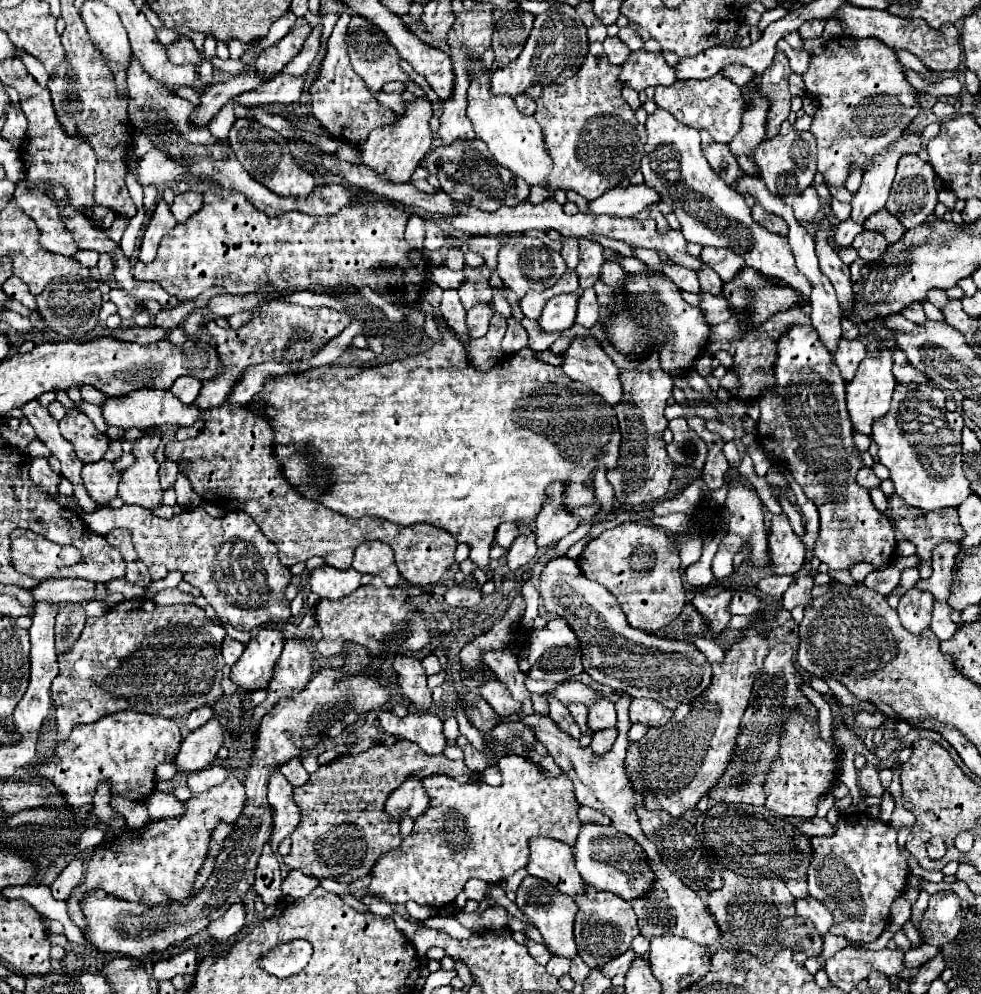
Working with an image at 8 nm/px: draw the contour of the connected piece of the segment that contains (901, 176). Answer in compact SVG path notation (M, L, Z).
M913 154L903 156L899 160L897 176L895 176L895 182L891 186L891 196L885 204L885 210L889 214L893 214L905 228L923 224L927 220L927 216L933 214L933 210L937 206L937 190L935 190L933 178L935 178L933 168L927 162L923 162L919 156L913 156Z

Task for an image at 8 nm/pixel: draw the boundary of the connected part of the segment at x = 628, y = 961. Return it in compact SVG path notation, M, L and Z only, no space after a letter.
M627 950L625 954L621 954L621 956L613 958L611 962L607 962L603 970L607 970L607 976L611 976L611 978L617 976L617 974L627 974L627 970L631 968L635 958L637 958L637 954L633 950Z

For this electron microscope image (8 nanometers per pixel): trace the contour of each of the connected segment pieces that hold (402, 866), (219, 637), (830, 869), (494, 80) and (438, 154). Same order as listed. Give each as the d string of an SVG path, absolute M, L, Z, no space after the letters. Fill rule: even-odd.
M518 755L500 758L498 767L502 774L502 784L497 788L485 782L459 784L445 774L423 778L423 786L429 792L431 806L419 818L415 818L413 832L401 842L401 846L379 858L373 870L373 880L369 884L369 894L393 904L415 900L417 904L427 906L447 906L457 898L469 878L497 884L511 876L515 870L525 868L529 858L529 836L549 837L573 846L581 822L577 818L579 802L567 774L561 774L559 778L549 778L541 770L537 770L537 766Z
M135 598L113 606L101 618L89 618L75 650L59 656L59 674L51 686L55 730L59 730L57 742L67 740L77 724L91 724L113 712L133 710L163 718L181 718L203 704L217 702L223 696L223 638L225 628L209 620L205 612L193 604L159 606L153 600Z
M853 814L853 816L841 816L831 836L813 836L809 842L813 848L813 860L807 870L809 894L831 910L833 924L829 932L835 936L843 936L845 940L857 940L857 942L877 940L883 928L889 924L889 908L893 900L903 894L909 878L907 862L897 848L895 828L881 820L873 820L867 814ZM855 836L877 836L877 838L859 840L867 842L859 846L847 844L853 842Z
M551 4L547 12L535 18L533 30L519 58L503 68L497 68L491 74L491 90L495 90L495 94L517 96L533 84L547 86L547 82L565 82L567 78L571 78L571 74L575 74L575 70L579 70L585 56L587 32L579 14L569 4Z
M479 138L471 142L455 142L455 146L439 146L423 158L421 166L429 168L429 172L439 178L443 190L451 194L451 198L485 212L495 212L501 206L515 206L529 198L531 186L497 164L493 154L487 150L487 144Z

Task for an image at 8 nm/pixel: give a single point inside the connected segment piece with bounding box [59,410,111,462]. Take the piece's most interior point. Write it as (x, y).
(89, 445)

